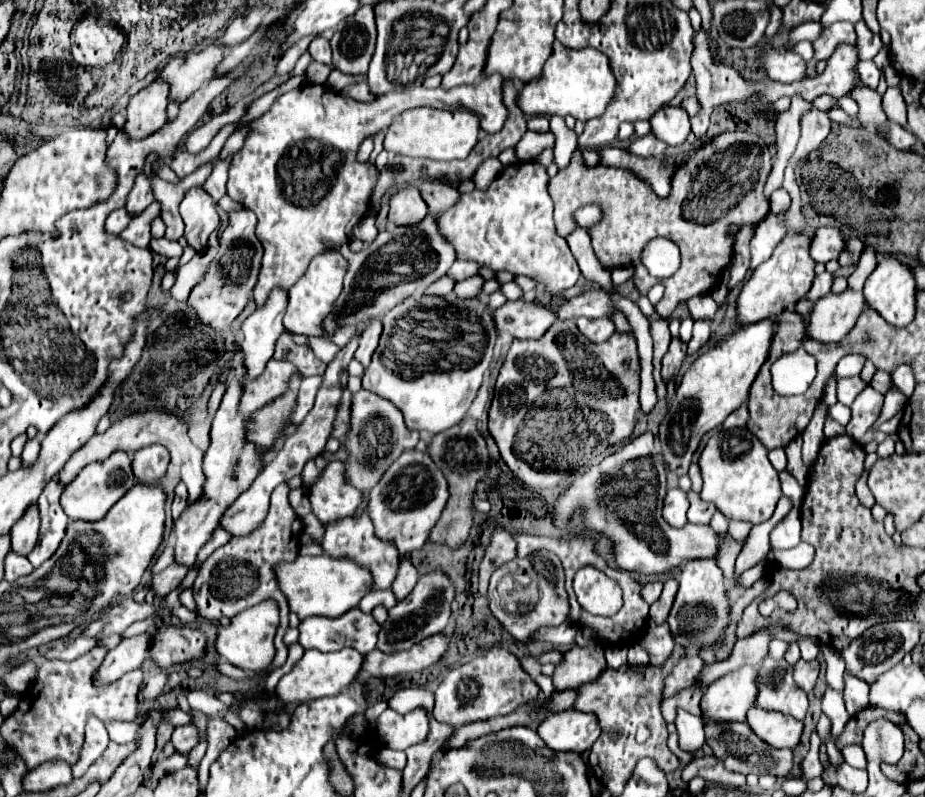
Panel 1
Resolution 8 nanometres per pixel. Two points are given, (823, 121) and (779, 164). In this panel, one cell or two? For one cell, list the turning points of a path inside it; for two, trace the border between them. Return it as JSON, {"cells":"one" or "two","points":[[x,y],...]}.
{"cells":"two","points":[[791,159],[793,153],[796,151],[801,136],[802,116],[805,115],[806,112],[813,110],[813,107]]}

